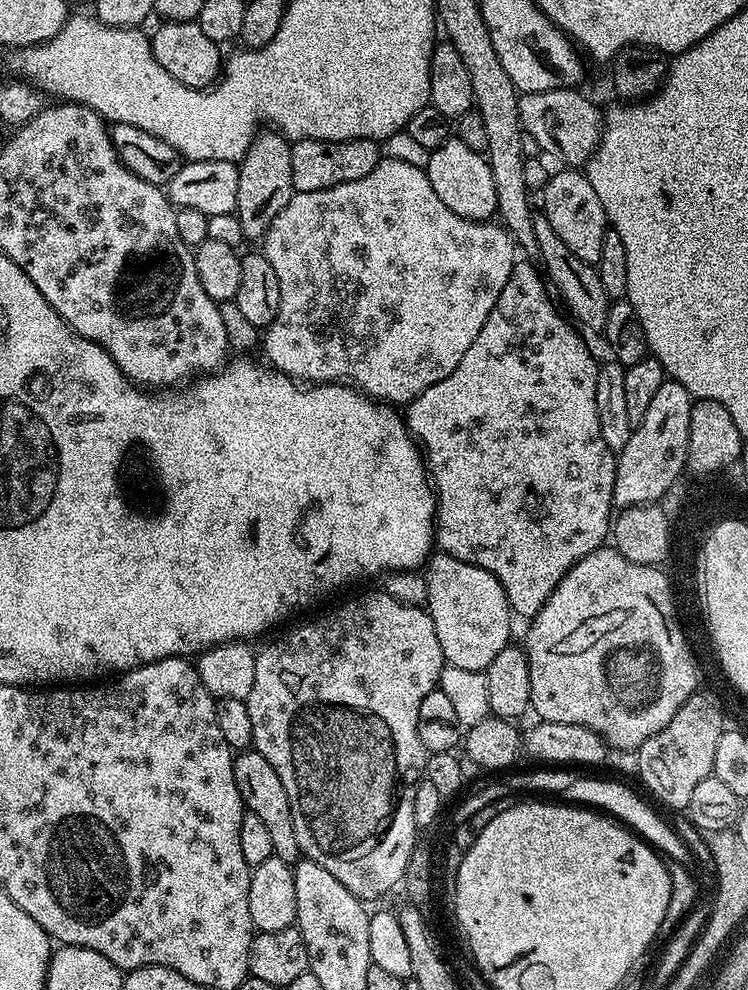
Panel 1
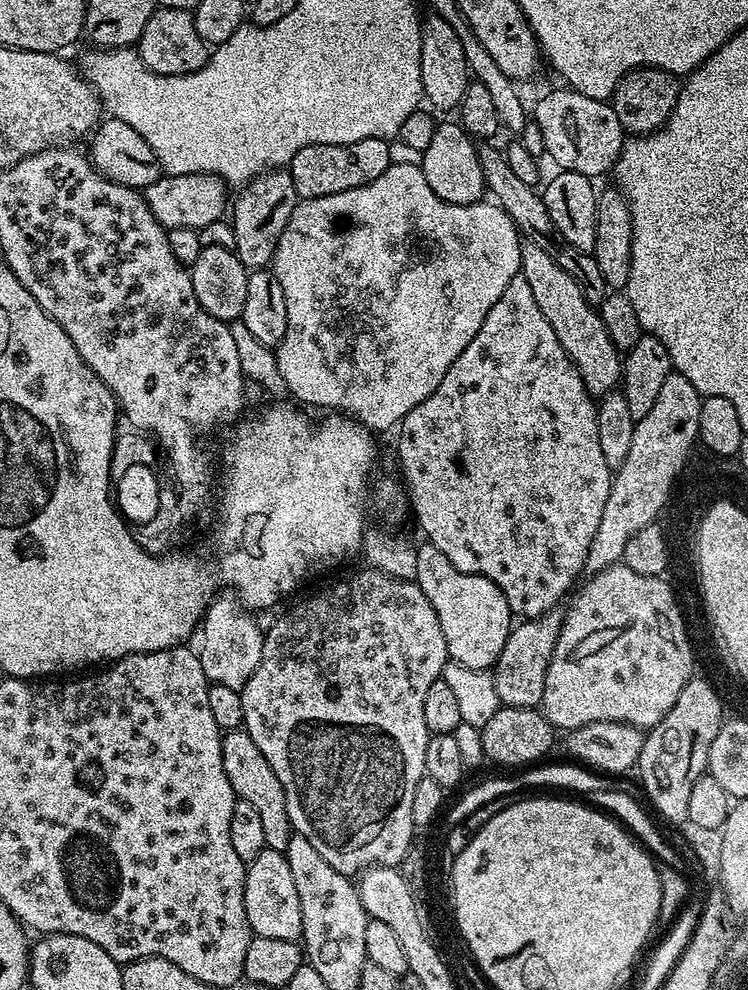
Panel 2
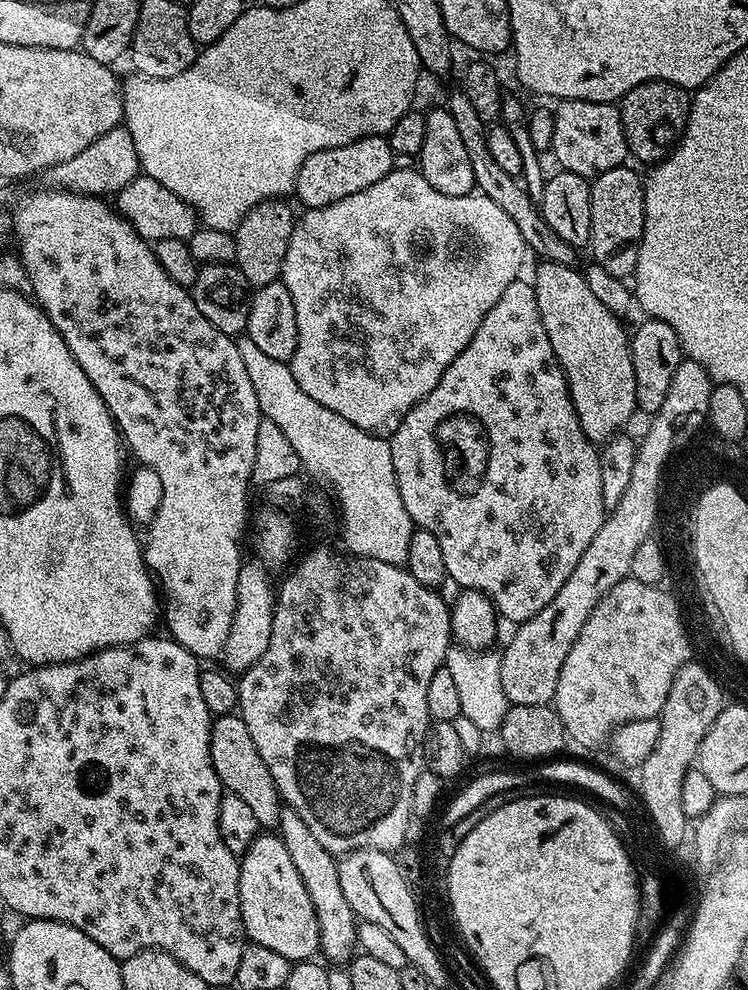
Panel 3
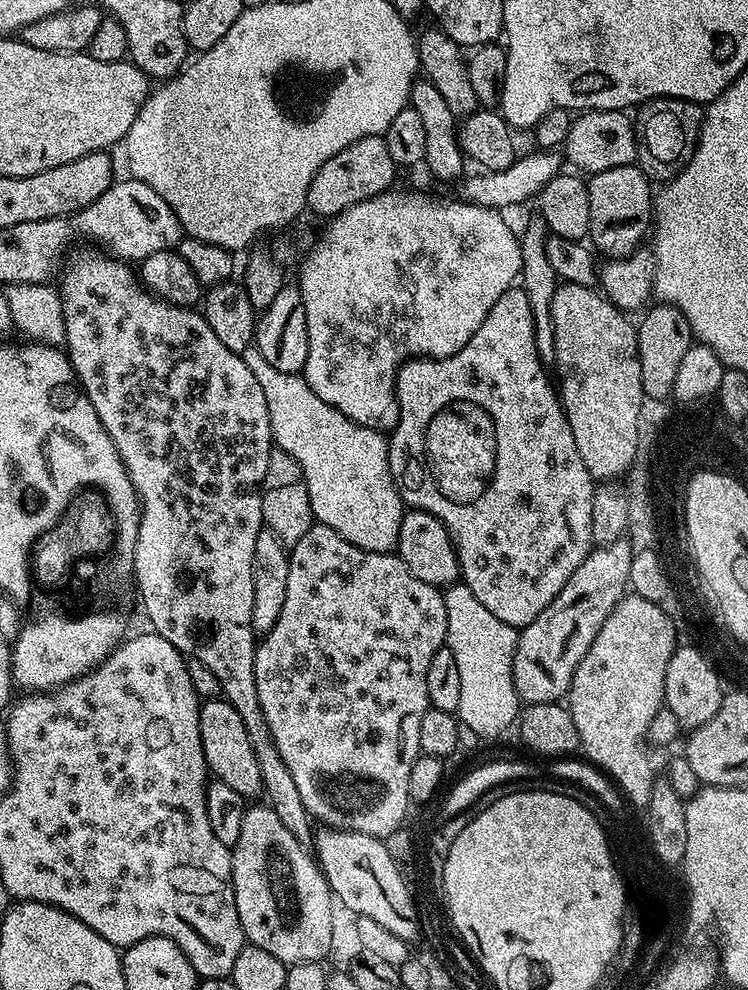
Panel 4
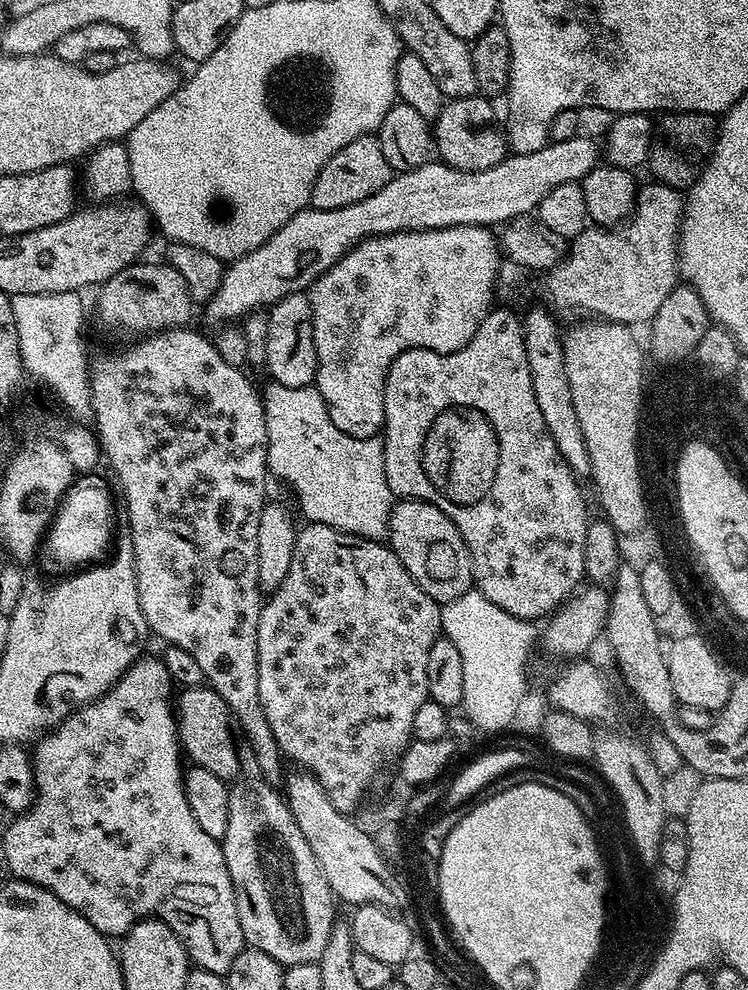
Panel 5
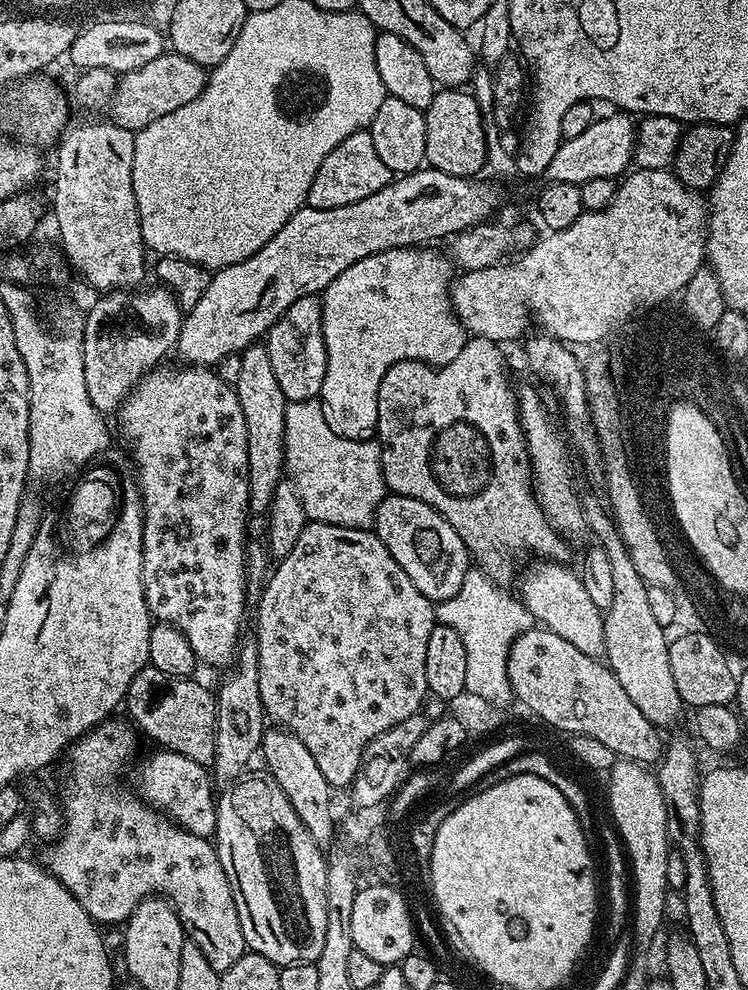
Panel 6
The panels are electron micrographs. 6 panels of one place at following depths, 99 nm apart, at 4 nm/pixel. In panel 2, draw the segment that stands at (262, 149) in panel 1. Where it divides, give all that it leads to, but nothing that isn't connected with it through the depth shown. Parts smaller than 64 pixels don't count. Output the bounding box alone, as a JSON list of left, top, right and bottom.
[230,168,298,270]

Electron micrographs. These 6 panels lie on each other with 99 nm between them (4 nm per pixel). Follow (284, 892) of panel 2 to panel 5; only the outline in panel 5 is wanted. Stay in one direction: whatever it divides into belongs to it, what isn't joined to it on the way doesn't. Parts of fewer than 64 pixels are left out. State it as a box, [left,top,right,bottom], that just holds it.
[222,779,334,966]

